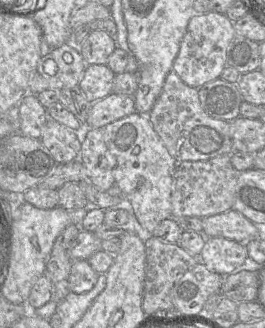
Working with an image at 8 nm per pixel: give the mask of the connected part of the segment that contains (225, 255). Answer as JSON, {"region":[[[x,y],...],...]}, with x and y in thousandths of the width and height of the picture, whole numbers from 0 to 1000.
{"region":[[[804,723],[777,726],[751,799],[762,799],[792,826],[857,841],[925,808],[936,784],[925,741]]]}

